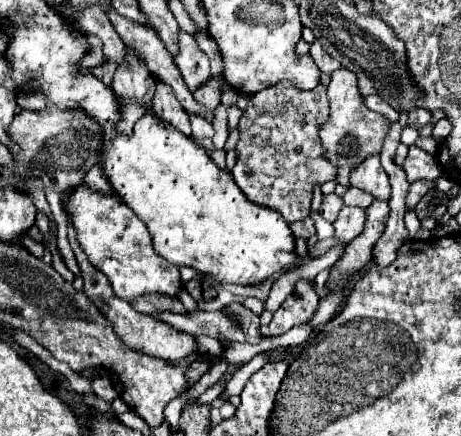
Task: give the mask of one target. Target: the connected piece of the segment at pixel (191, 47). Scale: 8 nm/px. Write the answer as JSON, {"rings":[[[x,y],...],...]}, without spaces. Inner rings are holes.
{"rings":[[[184,30],[178,34],[178,54],[174,54],[174,62],[190,90],[196,90],[196,86],[202,86],[212,76],[208,56],[198,48],[194,36]]]}

